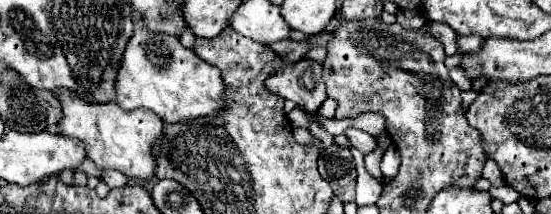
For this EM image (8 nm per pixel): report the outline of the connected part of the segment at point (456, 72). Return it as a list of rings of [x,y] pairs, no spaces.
[[[454,67],[454,69],[450,69],[450,79],[452,79],[462,91],[466,91],[466,89],[472,87],[472,83],[466,81],[466,75],[462,73],[462,67]]]

